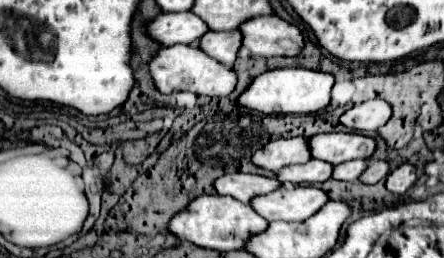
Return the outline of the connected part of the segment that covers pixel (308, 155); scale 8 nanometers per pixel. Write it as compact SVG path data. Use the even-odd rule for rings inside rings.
M306 136L280 138L274 142L268 142L252 156L252 162L256 166L266 168L270 172L278 172L292 164L304 164L308 160L312 160L312 152Z

